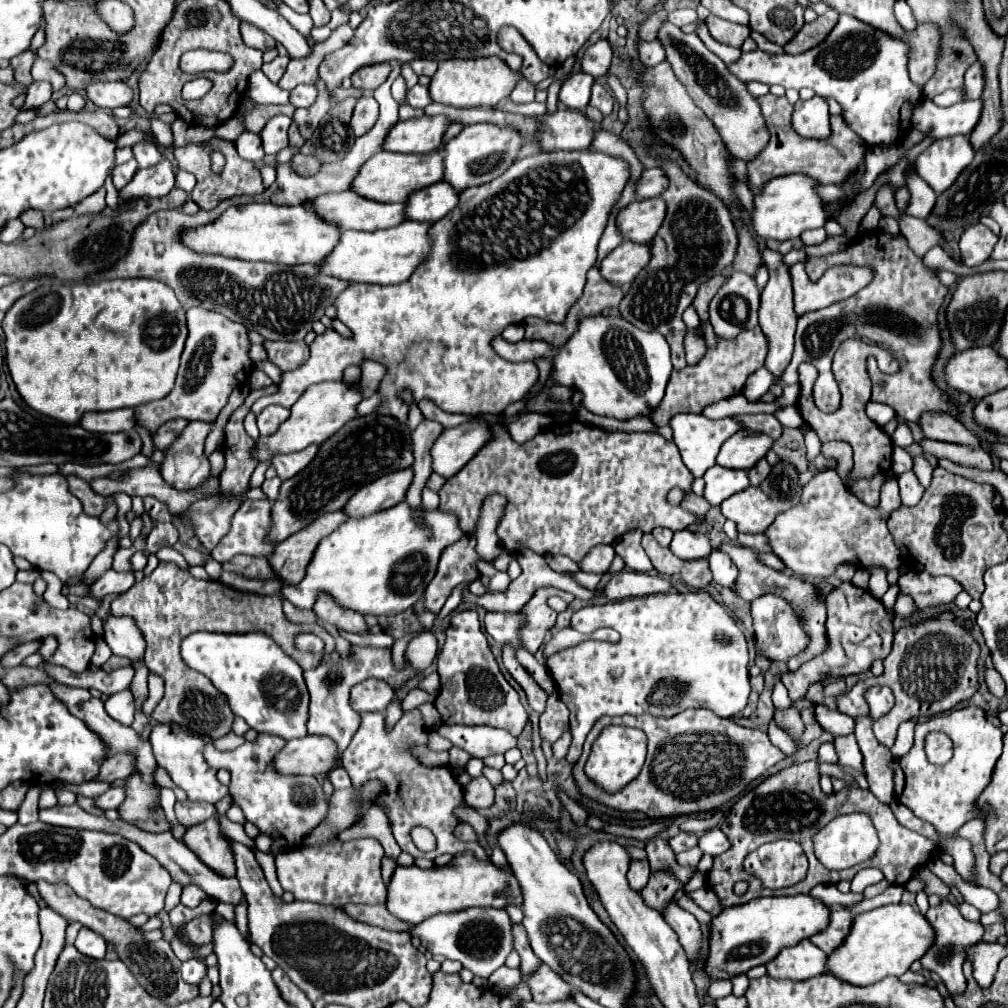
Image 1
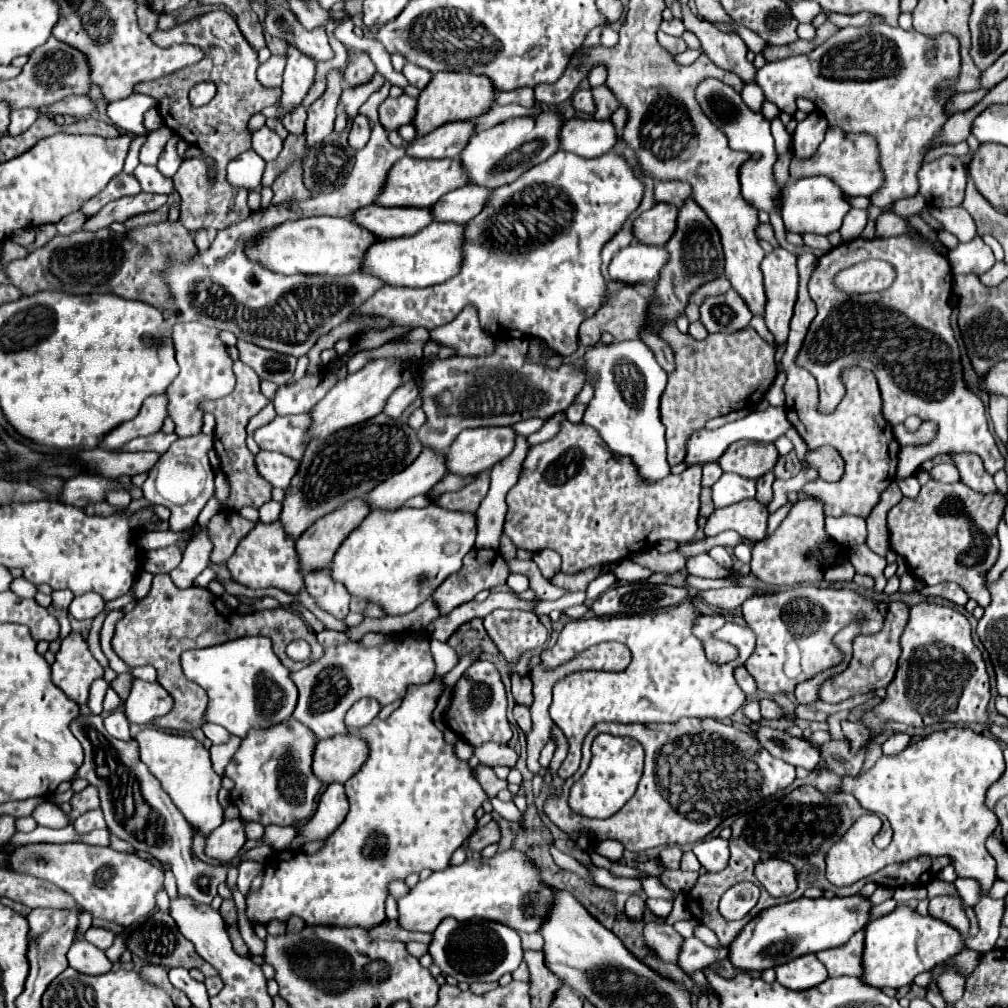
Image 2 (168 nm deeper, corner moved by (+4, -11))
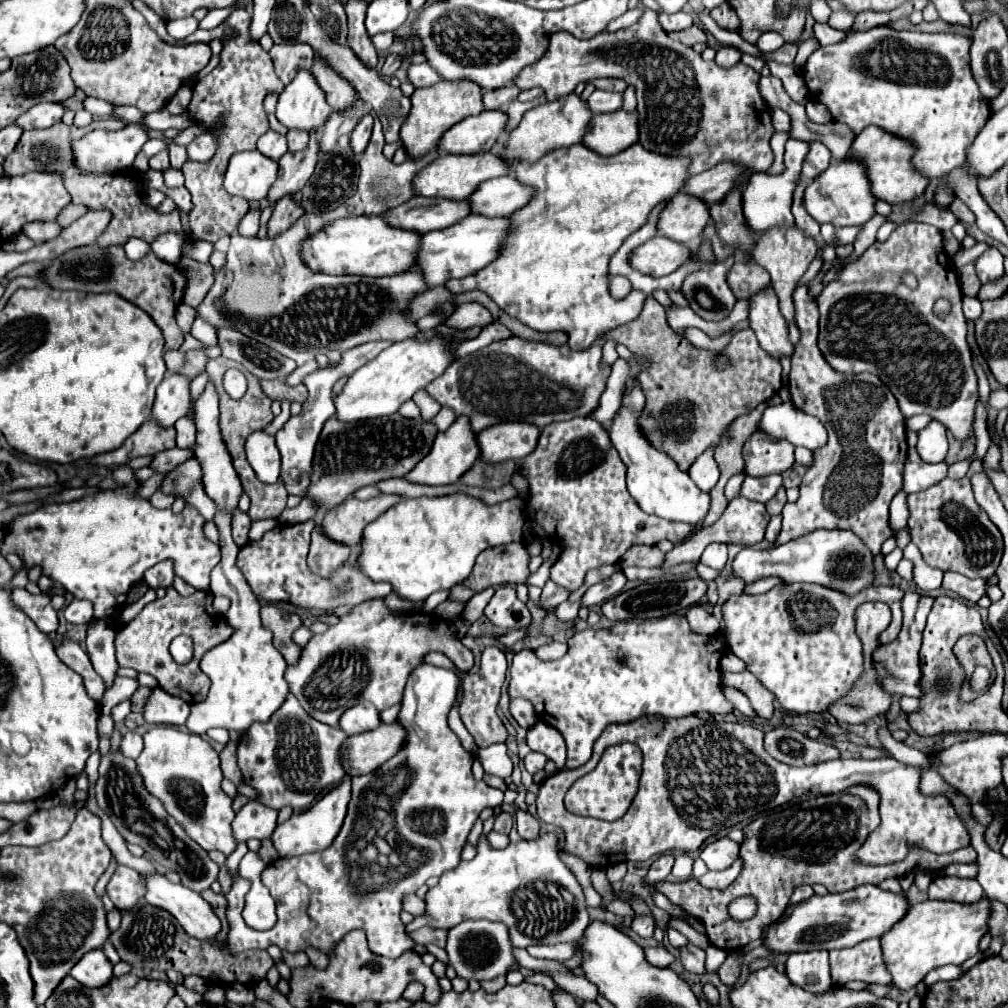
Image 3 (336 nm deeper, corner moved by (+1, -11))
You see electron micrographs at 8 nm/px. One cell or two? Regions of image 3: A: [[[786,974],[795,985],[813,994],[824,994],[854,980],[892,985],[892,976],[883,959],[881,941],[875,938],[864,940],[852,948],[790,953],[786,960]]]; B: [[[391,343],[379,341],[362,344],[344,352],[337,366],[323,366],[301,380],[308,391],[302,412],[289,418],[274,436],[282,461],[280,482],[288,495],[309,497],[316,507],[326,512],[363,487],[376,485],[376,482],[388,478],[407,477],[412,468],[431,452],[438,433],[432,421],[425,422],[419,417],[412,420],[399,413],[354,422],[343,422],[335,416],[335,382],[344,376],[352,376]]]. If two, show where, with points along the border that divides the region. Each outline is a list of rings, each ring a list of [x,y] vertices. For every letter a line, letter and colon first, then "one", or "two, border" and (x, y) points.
A: two, border (829, 951), (829, 975), (834, 987)
B: two, border (334, 415), (320, 429), (313, 452), (307, 496)

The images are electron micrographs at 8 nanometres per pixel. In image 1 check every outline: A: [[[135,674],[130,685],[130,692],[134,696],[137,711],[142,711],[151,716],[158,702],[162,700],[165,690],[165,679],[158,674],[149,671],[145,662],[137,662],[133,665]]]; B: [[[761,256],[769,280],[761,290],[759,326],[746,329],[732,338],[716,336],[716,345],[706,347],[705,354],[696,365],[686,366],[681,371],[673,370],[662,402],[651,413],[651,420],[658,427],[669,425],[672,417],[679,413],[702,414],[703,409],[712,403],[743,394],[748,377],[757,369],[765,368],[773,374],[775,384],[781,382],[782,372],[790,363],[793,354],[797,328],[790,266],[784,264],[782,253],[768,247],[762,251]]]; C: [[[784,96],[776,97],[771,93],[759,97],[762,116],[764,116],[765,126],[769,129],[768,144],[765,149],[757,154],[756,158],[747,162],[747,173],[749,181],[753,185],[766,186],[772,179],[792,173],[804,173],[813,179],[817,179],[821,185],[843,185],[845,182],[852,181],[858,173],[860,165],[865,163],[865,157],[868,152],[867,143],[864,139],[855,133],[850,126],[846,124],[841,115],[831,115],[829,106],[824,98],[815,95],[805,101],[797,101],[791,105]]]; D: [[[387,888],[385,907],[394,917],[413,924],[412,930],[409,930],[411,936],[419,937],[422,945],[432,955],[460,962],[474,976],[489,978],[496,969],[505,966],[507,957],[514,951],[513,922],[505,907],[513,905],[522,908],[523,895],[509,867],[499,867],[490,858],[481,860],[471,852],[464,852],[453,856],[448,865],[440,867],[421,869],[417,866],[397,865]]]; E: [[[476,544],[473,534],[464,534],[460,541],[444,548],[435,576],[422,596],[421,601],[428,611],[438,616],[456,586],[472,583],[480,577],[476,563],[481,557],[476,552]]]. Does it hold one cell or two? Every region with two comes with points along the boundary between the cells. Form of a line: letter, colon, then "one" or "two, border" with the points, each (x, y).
A: two, border (149, 671), (146, 679), (148, 693), (141, 705), (141, 710)
B: two, border (758, 326), (764, 333), (768, 344), (763, 367)
C: two, border (793, 105), (792, 127), (805, 137), (828, 136), (830, 114)
D: two, border (504, 909), (491, 906), (472, 906), (451, 912), (439, 912), (413, 926)
E: one

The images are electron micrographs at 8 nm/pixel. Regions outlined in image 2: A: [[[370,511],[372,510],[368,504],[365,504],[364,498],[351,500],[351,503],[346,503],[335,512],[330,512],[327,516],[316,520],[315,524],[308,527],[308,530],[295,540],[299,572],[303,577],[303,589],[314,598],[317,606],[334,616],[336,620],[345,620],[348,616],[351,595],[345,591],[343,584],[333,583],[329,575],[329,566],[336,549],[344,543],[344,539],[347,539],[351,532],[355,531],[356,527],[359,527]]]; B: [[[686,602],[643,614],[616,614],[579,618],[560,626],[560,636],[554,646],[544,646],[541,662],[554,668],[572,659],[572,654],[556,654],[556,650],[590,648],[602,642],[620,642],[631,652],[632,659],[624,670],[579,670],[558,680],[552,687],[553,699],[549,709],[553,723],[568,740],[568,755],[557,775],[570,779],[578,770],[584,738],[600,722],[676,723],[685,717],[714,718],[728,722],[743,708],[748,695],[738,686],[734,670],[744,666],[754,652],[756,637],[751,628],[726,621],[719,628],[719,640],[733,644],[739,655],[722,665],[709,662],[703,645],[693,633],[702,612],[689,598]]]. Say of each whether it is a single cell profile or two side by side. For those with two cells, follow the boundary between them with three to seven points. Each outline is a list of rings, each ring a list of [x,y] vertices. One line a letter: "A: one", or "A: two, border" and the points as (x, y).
A: two, border (328, 568), (316, 570), (302, 576)
B: one

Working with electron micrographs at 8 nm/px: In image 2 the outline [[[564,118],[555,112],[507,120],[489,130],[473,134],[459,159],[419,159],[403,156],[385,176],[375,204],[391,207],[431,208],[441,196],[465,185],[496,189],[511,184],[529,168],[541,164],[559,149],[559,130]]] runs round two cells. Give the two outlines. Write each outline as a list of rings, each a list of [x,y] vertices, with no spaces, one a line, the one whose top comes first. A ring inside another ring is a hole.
[[[555,112],[507,120],[489,130],[473,134],[459,153],[459,162],[467,174],[467,185],[496,189],[511,184],[529,168],[541,164],[559,149],[559,130],[564,118]]]
[[[403,156],[395,162],[385,176],[375,204],[391,207],[431,208],[441,196],[467,185],[467,174],[459,159],[419,159]]]

